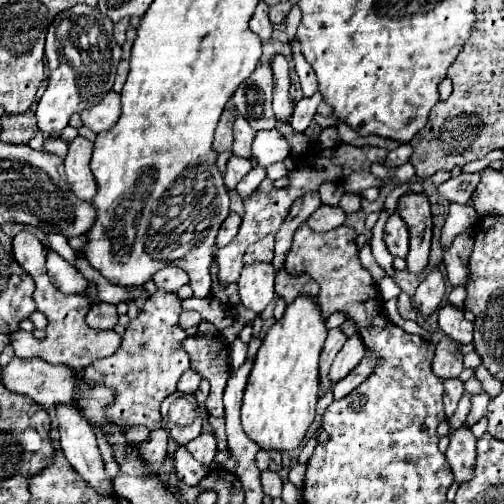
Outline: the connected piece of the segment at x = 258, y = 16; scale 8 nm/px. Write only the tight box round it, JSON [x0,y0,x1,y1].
[250,1,272,39]

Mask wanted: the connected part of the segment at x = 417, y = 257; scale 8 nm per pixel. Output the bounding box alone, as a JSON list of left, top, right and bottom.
[396,193,432,273]

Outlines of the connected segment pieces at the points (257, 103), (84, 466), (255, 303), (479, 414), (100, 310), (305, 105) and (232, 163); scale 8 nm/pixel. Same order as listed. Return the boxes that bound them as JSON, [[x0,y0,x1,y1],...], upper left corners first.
[[232,63,272,129],[54,405,112,495],[238,263,276,313],[466,393,488,427],[86,303,118,329],[290,91,322,133],[224,155,252,189]]

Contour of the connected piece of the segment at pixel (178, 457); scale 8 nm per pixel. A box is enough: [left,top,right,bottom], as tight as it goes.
[174,445,208,485]

